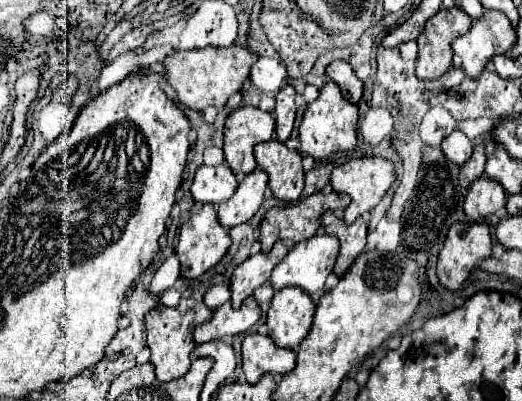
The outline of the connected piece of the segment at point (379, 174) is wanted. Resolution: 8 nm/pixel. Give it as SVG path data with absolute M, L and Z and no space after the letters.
M375 155L361 157L361 159L351 159L351 161L345 161L345 163L337 165L331 171L333 191L343 191L351 197L351 203L345 209L345 223L353 223L357 217L369 213L383 199L387 189L393 185L395 177L397 177L395 165L391 161L387 161L383 157L375 157Z

